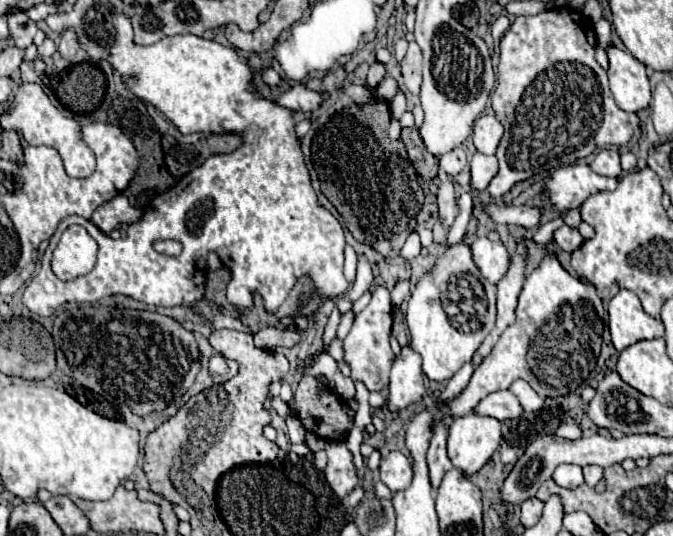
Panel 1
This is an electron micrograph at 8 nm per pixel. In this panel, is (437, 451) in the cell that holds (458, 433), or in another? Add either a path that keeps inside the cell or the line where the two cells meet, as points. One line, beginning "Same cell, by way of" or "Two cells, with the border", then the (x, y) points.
Two cells, with the border (453, 420), (453, 423), (449, 426), (447, 434), (447, 454), (450, 458), (451, 464), (453, 465), (453, 468)

